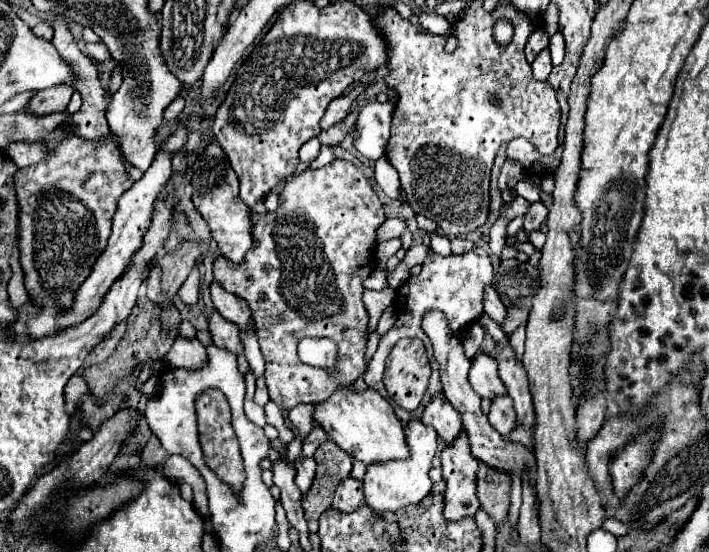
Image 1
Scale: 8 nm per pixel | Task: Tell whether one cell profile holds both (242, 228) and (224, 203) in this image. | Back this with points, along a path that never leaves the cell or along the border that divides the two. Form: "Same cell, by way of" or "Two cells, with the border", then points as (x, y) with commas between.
Same cell, by way of (227, 220)

